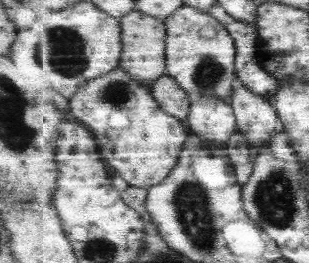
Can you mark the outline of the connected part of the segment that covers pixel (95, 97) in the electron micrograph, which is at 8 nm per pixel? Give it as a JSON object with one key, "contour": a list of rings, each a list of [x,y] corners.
{"contour":[[[121,65],[114,71],[82,86],[76,94],[76,99],[70,101],[70,105],[77,121],[96,131],[97,137],[102,135],[98,141],[105,151],[104,159],[108,159],[113,170],[118,171],[130,185],[146,188],[159,186],[179,166],[191,134],[188,122],[164,112],[163,105],[153,95],[153,89],[140,83],[130,71],[126,71]]]}

